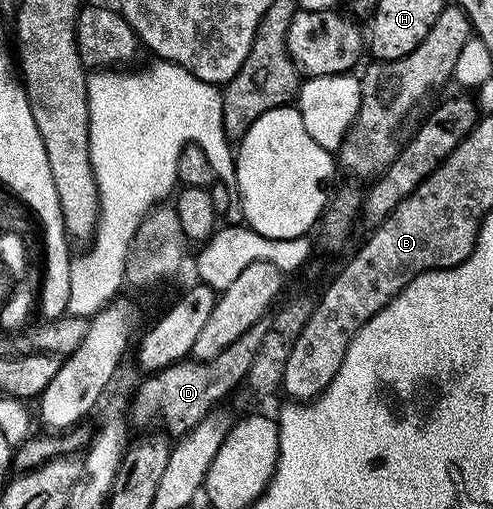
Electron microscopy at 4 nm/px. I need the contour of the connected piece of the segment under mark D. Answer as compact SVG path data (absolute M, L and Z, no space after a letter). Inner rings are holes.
M261 320L250 324L234 344L222 348L218 356L201 362L185 360L176 362L164 370L149 373L148 378L136 390L132 398L133 427L148 426L160 414L160 422L169 430L169 435L183 436L195 428L208 414L213 413L216 404L223 400L236 385L243 383L250 372L250 364L254 364L254 356L266 337L268 322Z

